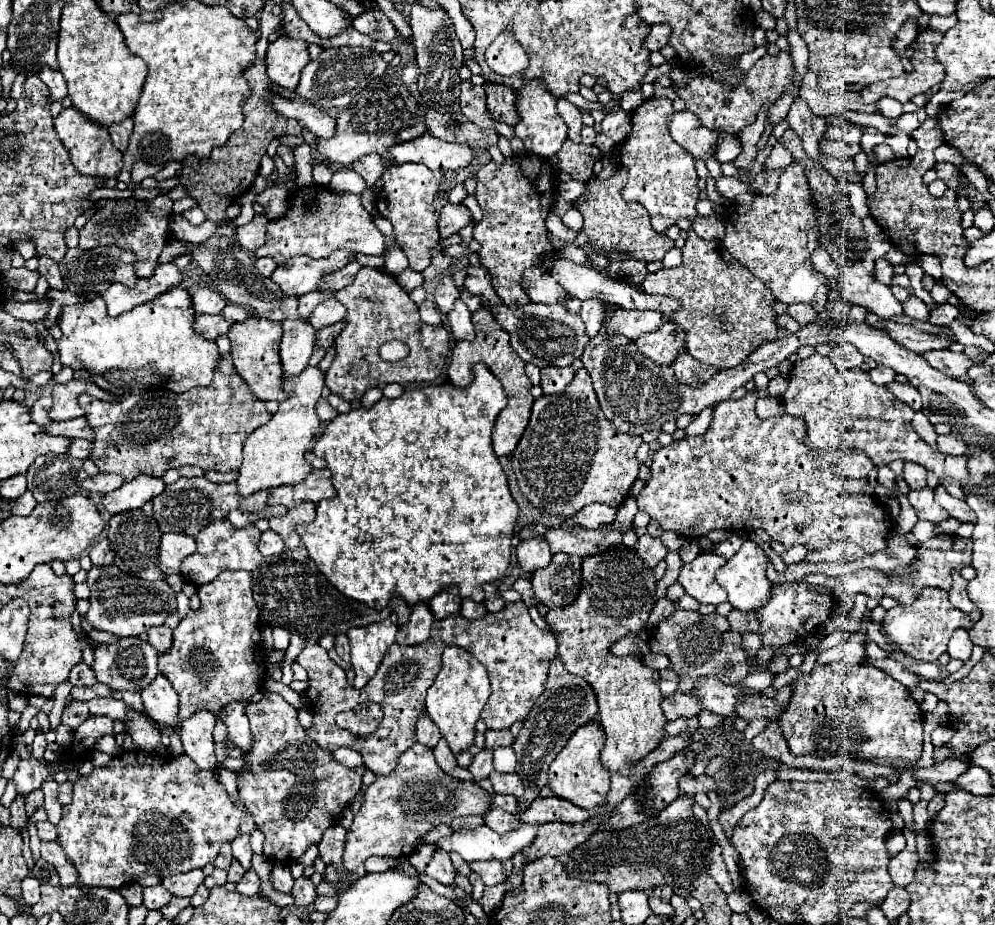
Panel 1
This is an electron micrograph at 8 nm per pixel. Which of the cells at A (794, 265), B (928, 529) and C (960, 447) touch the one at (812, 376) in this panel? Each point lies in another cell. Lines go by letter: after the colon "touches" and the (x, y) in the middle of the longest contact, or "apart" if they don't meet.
A: apart
B: apart
C: touches (952, 454)

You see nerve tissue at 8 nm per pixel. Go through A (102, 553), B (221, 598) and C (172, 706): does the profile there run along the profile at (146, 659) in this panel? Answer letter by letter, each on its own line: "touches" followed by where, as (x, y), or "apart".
A: apart
B: touches (157, 664)
C: touches (150, 683)

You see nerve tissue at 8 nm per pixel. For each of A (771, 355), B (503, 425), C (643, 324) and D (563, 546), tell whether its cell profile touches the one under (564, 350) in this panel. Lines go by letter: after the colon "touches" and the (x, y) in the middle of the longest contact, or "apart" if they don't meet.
A: touches (583, 349)
B: touches (507, 335)
C: apart
D: apart

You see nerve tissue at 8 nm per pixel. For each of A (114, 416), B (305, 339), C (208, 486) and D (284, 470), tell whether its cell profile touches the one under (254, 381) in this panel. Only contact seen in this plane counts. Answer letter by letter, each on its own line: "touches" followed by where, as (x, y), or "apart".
A: touches (249, 387)
B: touches (279, 351)
C: apart
D: touches (285, 391)

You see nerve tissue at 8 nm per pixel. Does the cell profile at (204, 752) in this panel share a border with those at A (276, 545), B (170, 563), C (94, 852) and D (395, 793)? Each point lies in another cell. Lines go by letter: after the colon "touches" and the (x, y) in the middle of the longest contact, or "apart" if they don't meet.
A: apart
B: apart
C: touches (196, 763)
D: apart

